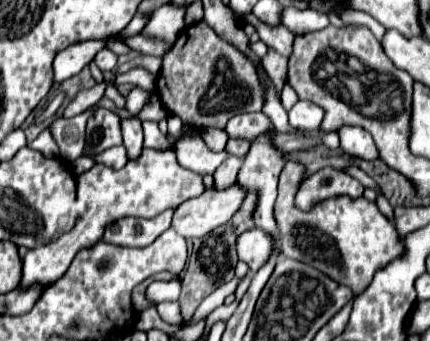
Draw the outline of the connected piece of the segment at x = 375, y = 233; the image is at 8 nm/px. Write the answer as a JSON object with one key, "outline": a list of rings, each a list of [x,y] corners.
{"outline":[[[286,161],[278,179],[278,199],[274,205],[282,255],[326,273],[330,279],[348,285],[354,293],[362,293],[378,269],[404,253],[404,243],[376,203],[366,197],[358,197],[358,201],[332,197],[330,201],[322,201],[322,205],[314,205],[310,213],[302,213],[302,209],[294,205],[294,193],[298,193],[302,181],[302,163]]]}

